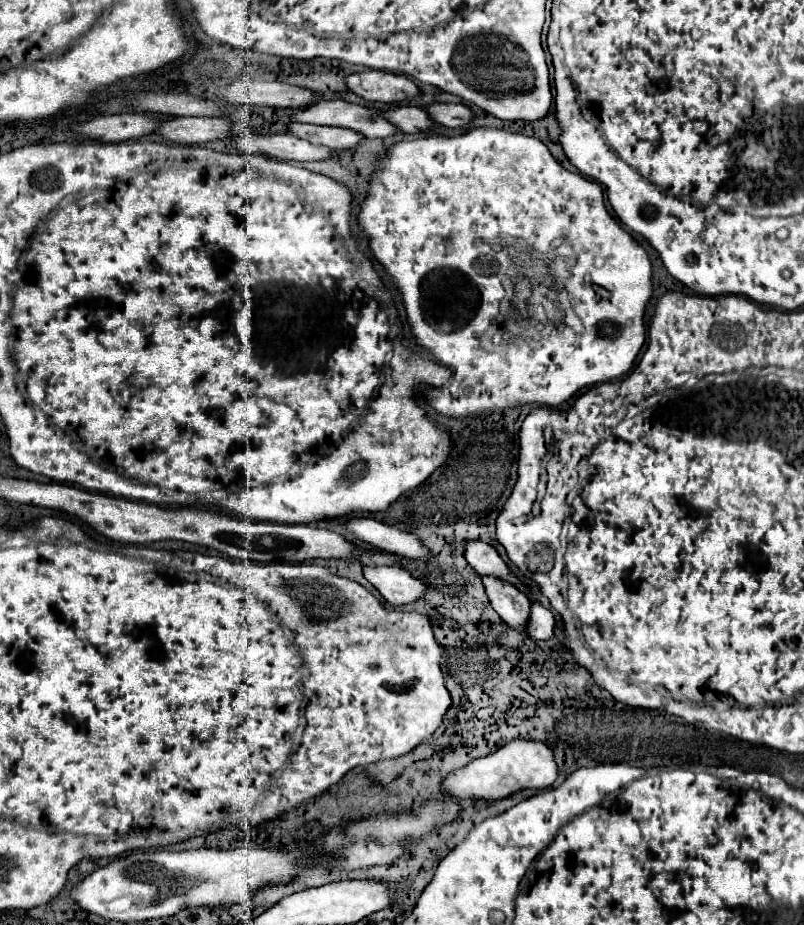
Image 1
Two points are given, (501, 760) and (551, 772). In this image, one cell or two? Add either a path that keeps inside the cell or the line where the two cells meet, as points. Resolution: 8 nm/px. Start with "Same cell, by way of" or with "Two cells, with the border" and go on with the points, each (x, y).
Same cell, by way of (531, 764)

